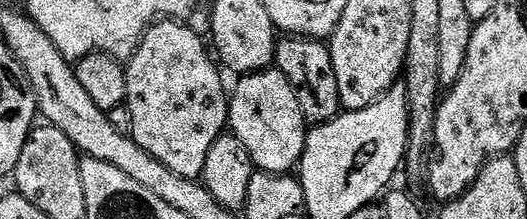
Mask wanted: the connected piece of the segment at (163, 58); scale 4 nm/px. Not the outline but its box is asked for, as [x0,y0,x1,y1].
[125,19,229,179]

